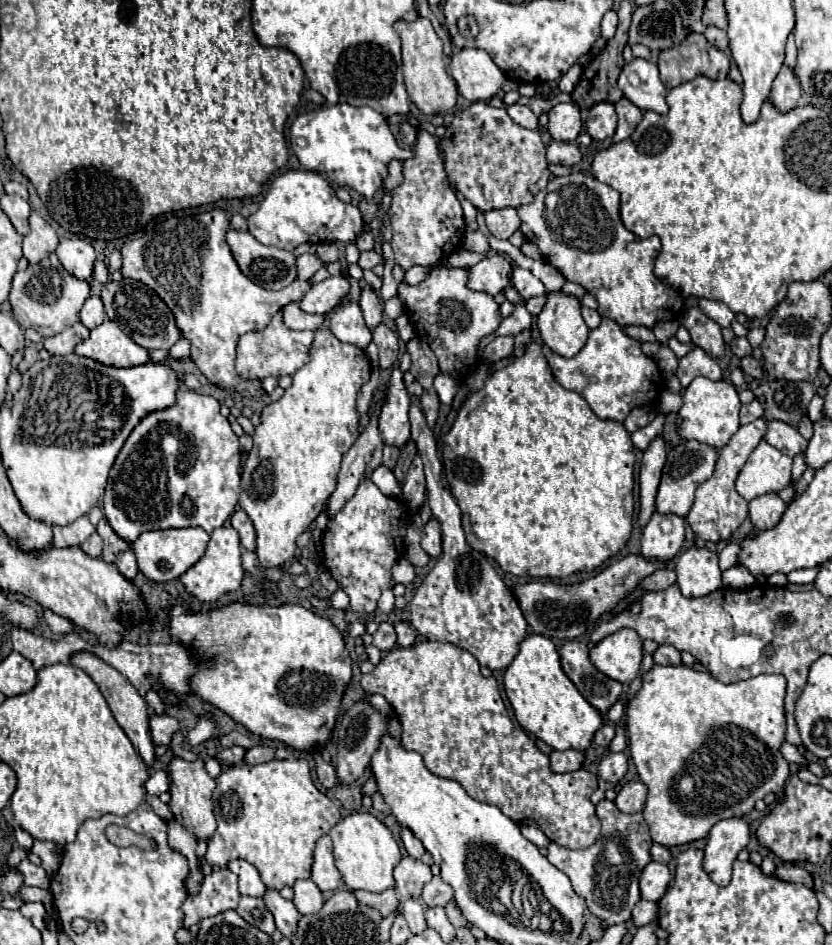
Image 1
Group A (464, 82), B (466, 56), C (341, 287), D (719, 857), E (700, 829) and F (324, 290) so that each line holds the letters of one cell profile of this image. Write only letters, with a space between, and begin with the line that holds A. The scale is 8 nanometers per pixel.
A B
C F
D
E

